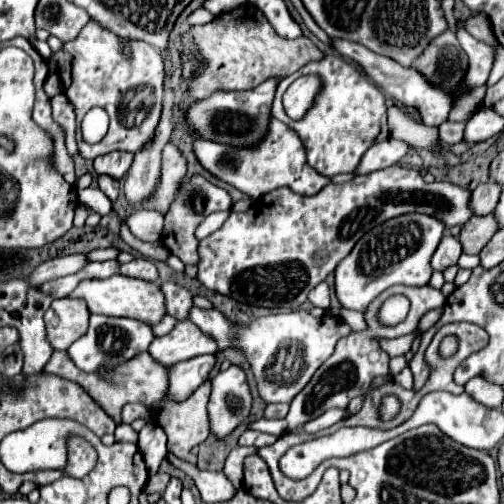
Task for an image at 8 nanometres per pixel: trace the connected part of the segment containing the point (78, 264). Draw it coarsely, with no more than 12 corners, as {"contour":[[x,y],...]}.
{"contour":[[86,253],[42,263],[30,275],[30,285],[74,275],[88,265]]}

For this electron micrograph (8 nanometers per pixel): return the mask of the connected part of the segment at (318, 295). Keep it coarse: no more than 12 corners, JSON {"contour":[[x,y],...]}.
{"contour":[[320,283],[310,291],[308,301],[314,307],[328,309],[330,295],[328,285]]}

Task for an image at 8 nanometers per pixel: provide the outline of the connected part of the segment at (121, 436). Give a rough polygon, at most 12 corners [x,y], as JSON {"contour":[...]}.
{"contour":[[126,423],[116,427],[120,443],[138,445],[138,433]]}

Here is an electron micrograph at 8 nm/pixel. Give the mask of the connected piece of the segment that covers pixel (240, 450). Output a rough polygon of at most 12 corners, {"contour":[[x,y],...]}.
{"contour":[[236,446],[223,473],[239,490],[243,487],[244,459],[258,448]]}

